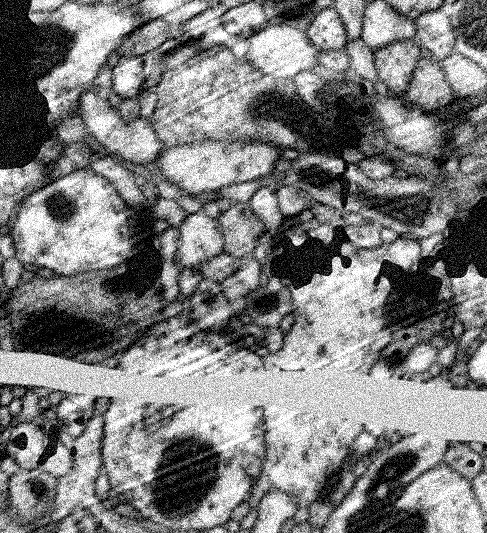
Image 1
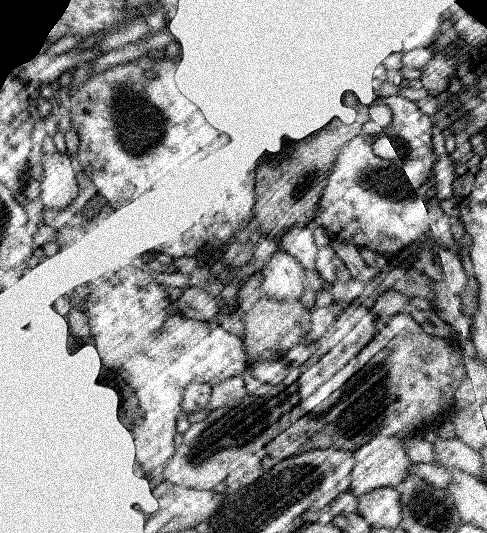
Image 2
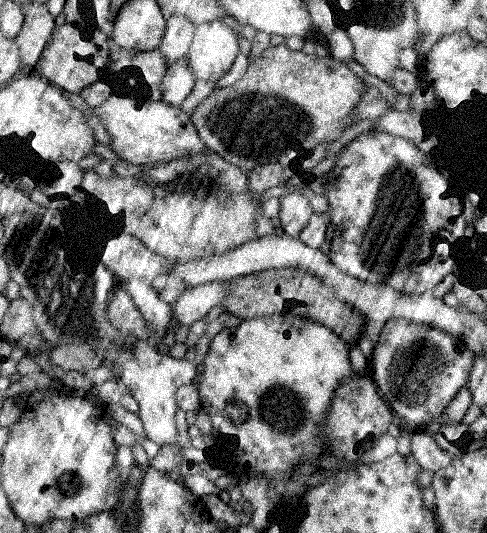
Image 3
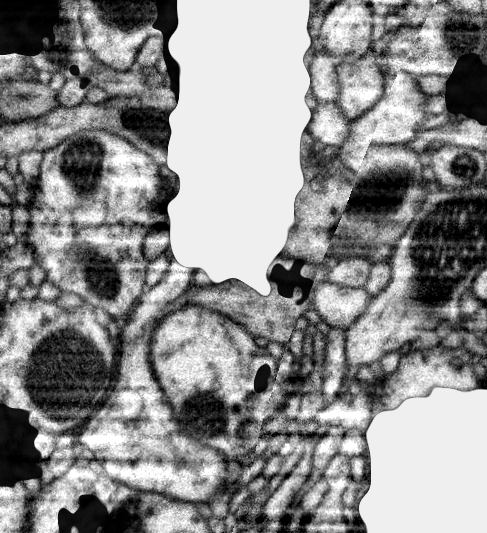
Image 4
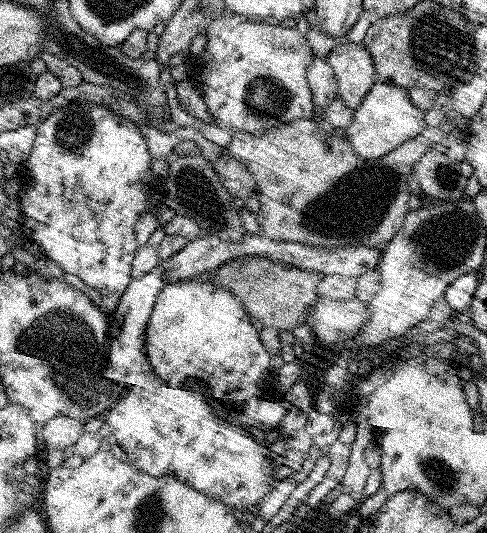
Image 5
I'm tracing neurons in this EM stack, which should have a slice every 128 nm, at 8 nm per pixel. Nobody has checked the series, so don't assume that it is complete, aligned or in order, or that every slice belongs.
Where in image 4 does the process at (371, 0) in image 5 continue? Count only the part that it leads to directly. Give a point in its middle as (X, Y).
(423, 5)

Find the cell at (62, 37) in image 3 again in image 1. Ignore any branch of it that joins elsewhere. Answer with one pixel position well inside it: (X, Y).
(396, 64)

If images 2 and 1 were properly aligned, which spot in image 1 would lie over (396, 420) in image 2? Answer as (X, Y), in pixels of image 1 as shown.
(254, 67)

